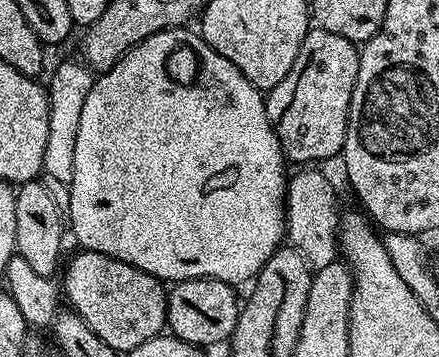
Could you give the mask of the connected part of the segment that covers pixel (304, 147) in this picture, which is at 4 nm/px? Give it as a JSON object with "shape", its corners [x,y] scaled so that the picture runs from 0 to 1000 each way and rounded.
{"shape":[[[702,76],[658,207],[606,261],[608,328],[626,356],[647,440],[665,462],[718,465],[724,448],[765,445],[779,429],[804,241],[813,241],[818,151],[820,137],[795,106]]]}

